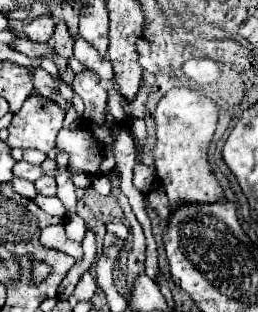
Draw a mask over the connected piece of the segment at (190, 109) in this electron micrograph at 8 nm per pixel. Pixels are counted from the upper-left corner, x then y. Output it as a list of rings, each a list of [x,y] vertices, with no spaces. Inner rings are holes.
[[[173,88],[157,104],[153,118],[157,126],[157,144],[153,150],[153,160],[157,178],[161,178],[169,198],[169,210],[175,210],[175,206],[183,206],[187,202],[219,202],[223,190],[207,164],[207,148],[217,126],[217,106],[197,90]]]

